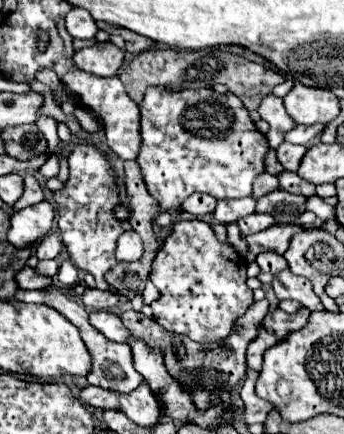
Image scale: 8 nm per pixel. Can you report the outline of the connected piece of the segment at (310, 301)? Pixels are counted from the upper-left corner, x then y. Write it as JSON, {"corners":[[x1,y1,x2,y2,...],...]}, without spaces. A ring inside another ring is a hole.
{"corners":[[274,275,272,289,280,301,282,299,294,299,294,301,300,301,310,311,322,311,324,309,320,299,314,295,308,279,302,279,296,275]]}

